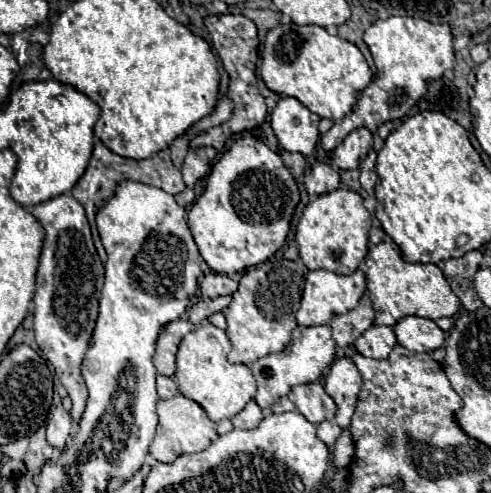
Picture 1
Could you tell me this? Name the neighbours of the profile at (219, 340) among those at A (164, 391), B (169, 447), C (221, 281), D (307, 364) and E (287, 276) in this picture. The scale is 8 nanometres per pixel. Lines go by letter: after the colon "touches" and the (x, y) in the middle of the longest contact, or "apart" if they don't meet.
A: touches (176, 384)
B: touches (199, 405)
C: apart
D: touches (255, 380)
E: touches (229, 351)

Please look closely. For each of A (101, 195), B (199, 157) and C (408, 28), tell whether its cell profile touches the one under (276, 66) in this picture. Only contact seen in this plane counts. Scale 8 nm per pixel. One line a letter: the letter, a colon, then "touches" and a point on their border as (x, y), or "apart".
A: apart
B: apart
C: touches (357, 99)

